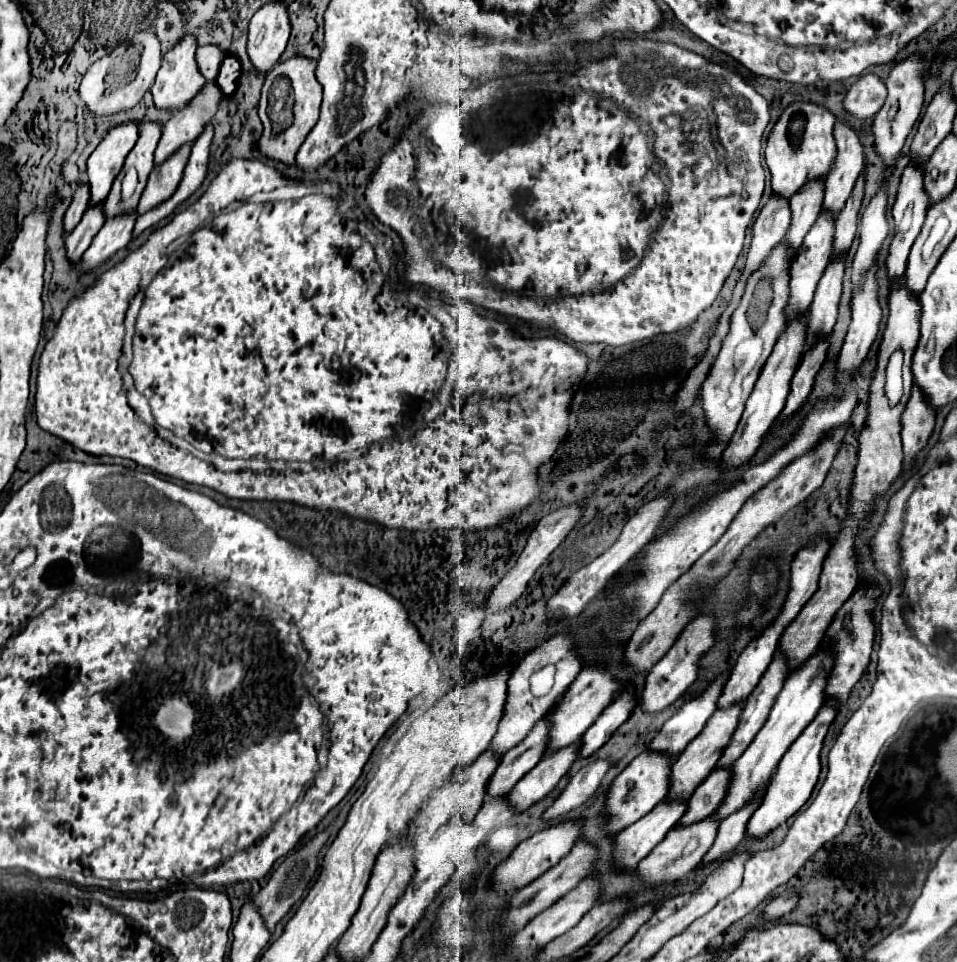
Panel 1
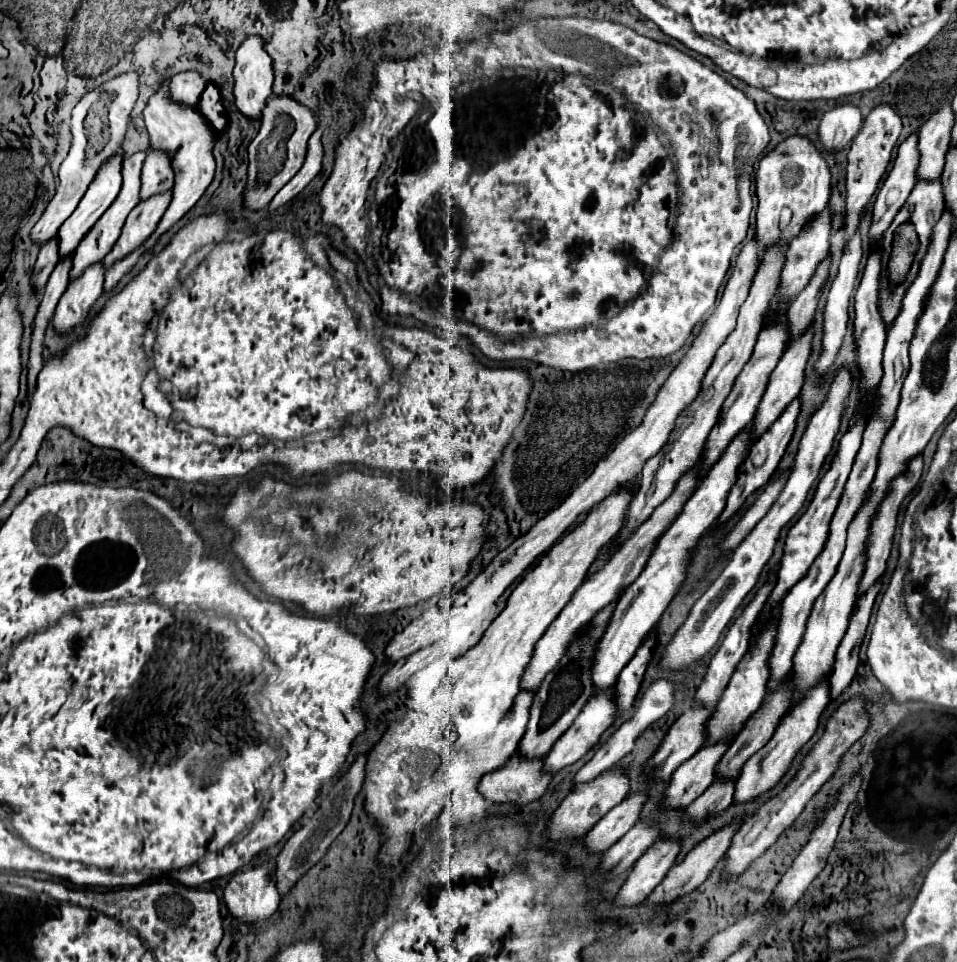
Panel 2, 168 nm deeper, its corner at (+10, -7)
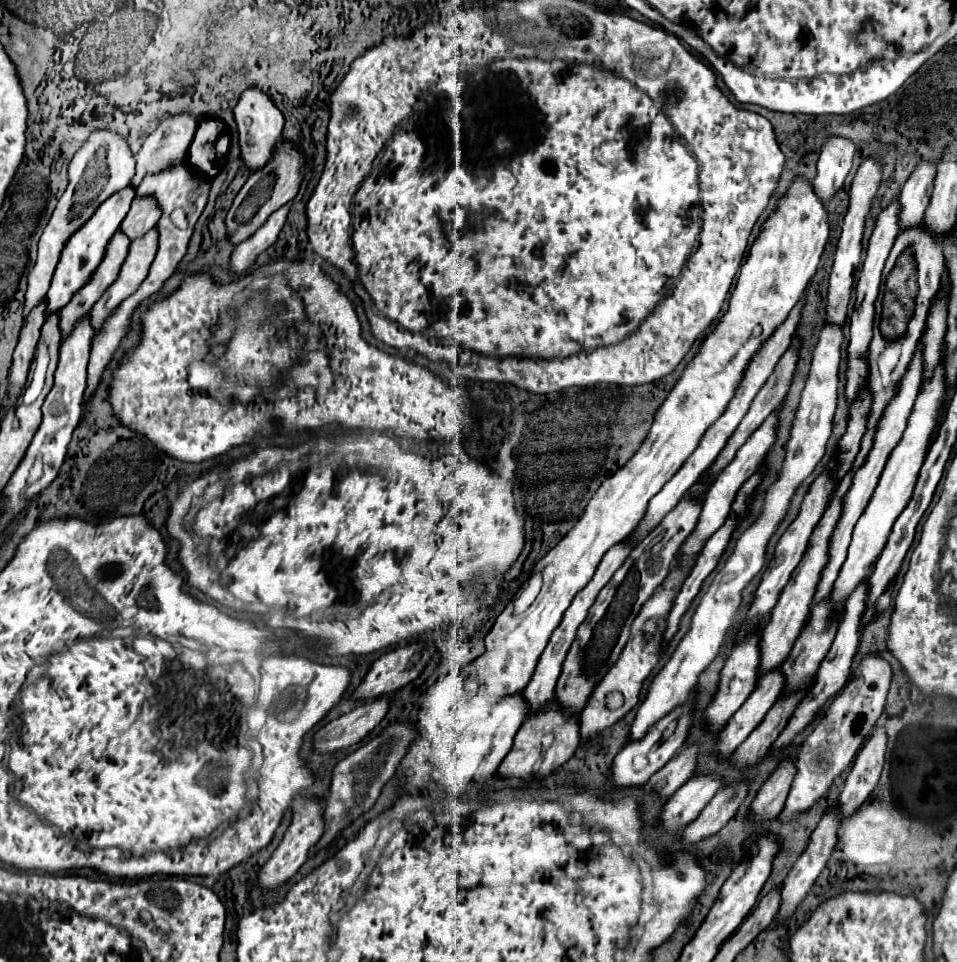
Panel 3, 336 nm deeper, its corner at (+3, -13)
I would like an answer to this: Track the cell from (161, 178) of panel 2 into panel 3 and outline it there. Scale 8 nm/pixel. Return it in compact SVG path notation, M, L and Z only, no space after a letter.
M135 198L131 204L129 214L125 216L125 220L121 222L121 230L129 240L137 240L141 236L145 236L157 222L159 218L159 208L155 204L155 200L151 198Z

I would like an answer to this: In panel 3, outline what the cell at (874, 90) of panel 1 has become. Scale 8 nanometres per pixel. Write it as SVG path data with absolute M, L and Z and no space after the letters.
M829 138L821 150L817 162L817 176L813 178L813 190L827 204L845 184L851 170L851 160L855 154L855 144L847 138Z

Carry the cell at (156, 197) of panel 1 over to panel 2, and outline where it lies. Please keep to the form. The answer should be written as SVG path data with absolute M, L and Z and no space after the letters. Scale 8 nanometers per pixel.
M168 190L168 194L156 194L156 198L150 198L148 202L136 204L136 208L126 218L126 224L122 228L122 234L120 234L116 246L104 258L106 268L114 260L120 260L122 256L130 254L134 248L138 248L152 234L152 230L156 228L156 224L164 216L164 210L168 208L170 196L172 196L172 192Z

